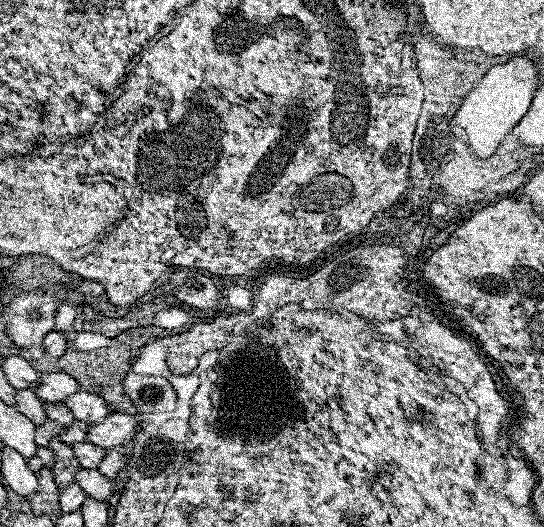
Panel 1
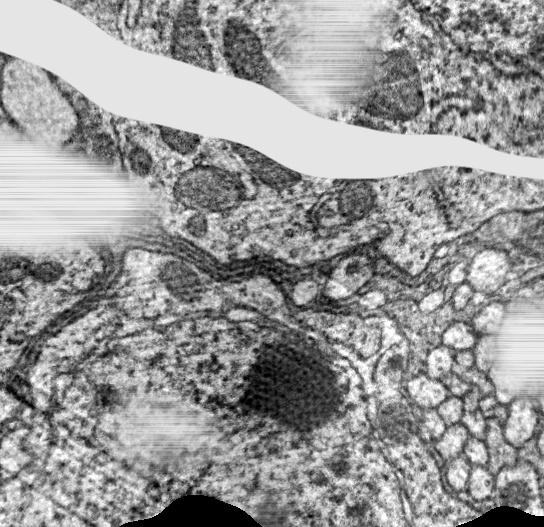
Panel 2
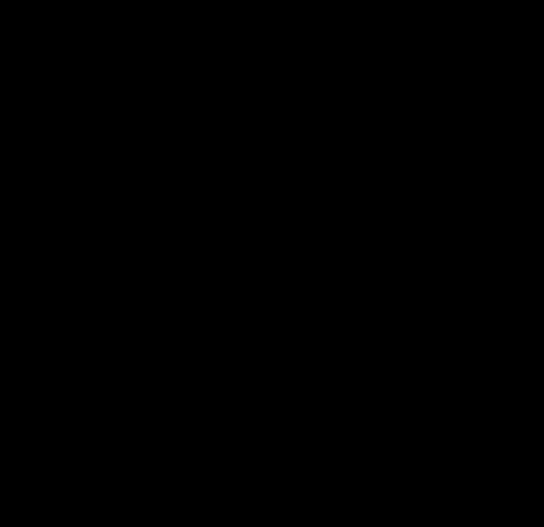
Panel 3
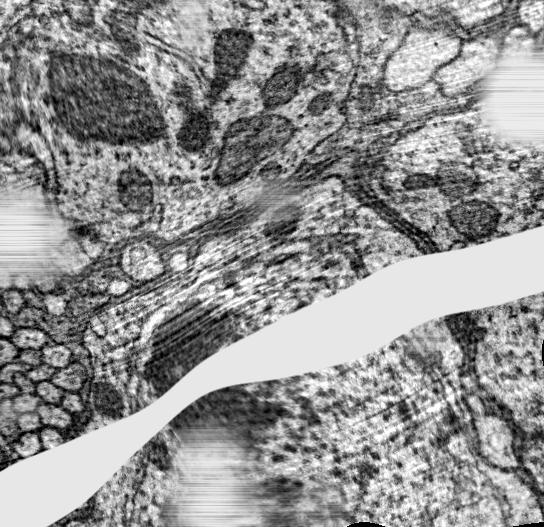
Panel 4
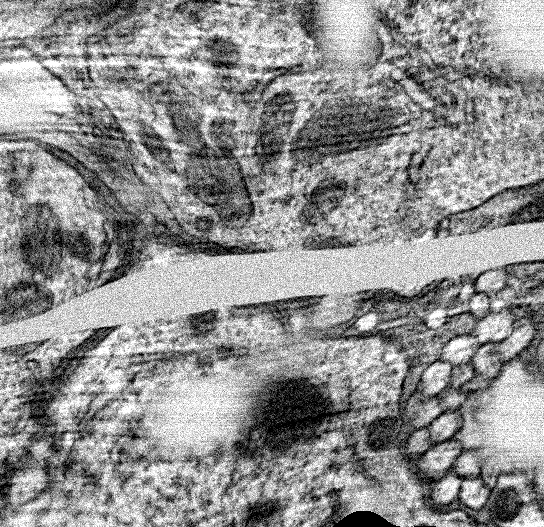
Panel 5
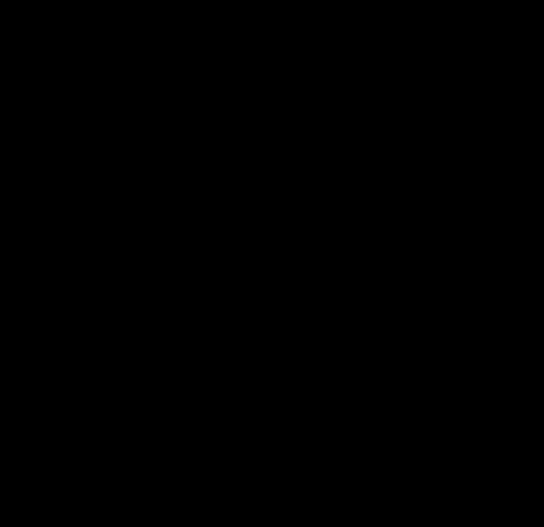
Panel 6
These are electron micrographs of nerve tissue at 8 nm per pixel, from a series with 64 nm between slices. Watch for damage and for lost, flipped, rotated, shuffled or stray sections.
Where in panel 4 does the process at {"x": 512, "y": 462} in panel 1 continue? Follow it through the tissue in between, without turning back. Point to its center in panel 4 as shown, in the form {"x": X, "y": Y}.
{"x": 494, "y": 436}

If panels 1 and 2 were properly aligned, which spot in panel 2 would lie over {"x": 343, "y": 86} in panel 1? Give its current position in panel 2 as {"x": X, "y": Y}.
{"x": 194, "y": 18}

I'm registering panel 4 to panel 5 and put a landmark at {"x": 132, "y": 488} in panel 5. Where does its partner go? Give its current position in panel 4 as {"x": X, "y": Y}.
{"x": 406, "y": 448}

